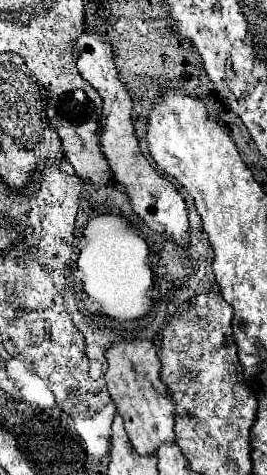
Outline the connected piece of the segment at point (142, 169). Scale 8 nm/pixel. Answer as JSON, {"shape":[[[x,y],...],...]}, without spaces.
{"shape":[[[84,30],[80,38],[76,40],[74,48],[78,50],[78,72],[84,80],[88,80],[96,92],[104,100],[104,112],[102,112],[102,124],[100,124],[100,148],[112,168],[112,176],[116,182],[120,182],[128,196],[132,210],[156,232],[164,232],[172,236],[180,246],[188,244],[188,210],[182,194],[176,190],[176,186],[166,180],[162,174],[156,172],[156,168],[144,158],[144,154],[138,148],[138,140],[134,136],[132,128],[132,98],[128,96],[124,84],[118,80],[118,70],[112,60],[112,46],[94,30]]]}

